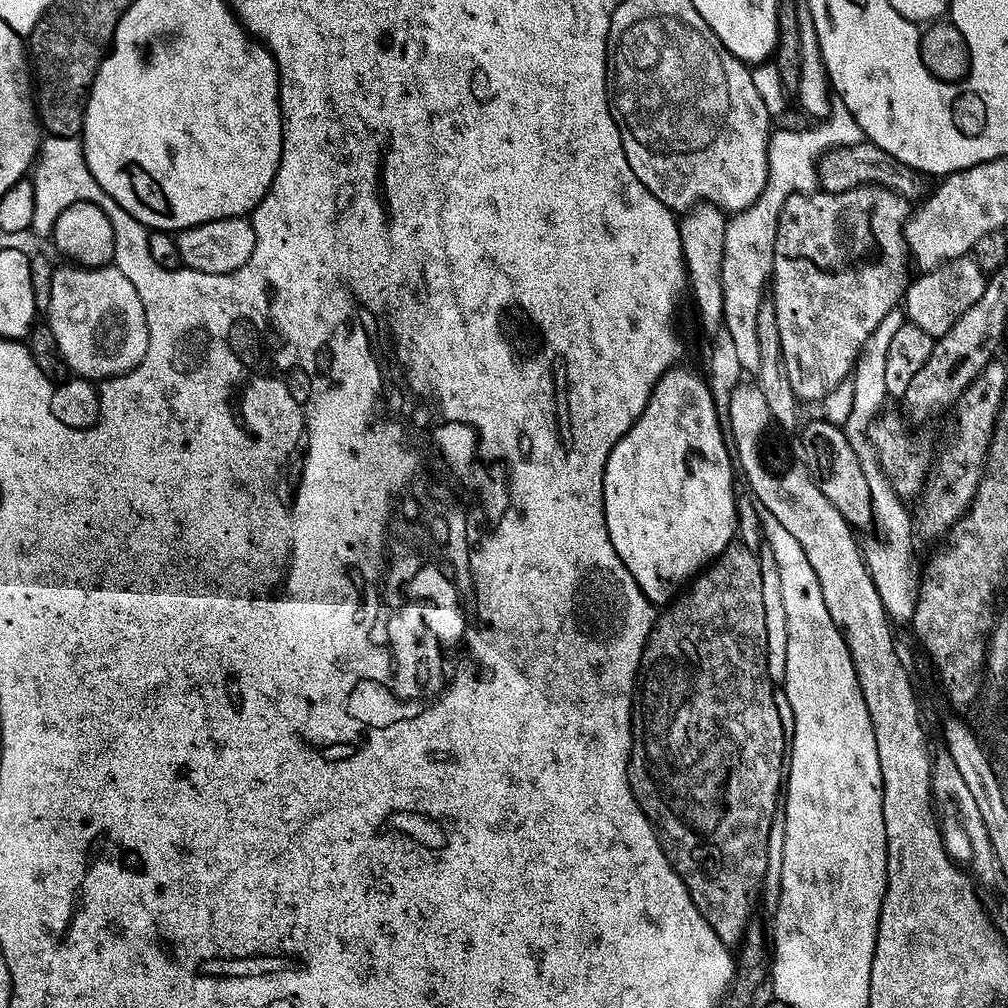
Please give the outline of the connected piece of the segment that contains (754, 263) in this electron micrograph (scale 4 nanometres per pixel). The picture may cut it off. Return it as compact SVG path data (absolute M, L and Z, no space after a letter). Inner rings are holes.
M833 95L830 99L830 109L827 114L819 121L818 124L812 128L805 127L799 130L788 129L779 127L775 129L770 135L768 140L768 150L767 150L767 164L768 164L768 181L766 186L762 190L762 194L757 198L751 206L746 210L735 213L728 220L728 225L726 226L726 250L724 251L724 257L722 258L722 286L724 287L724 326L728 327L730 332L736 332L736 343L735 348L740 348L740 358L739 361L743 368L743 371L748 374L756 374L759 370L759 344L758 344L758 335L757 335L757 321L758 321L758 312L762 307L762 301L764 292L766 296L766 289L769 287L771 278L772 278L772 263L774 262L774 242L776 241L776 231L778 230L780 216L782 214L783 207L786 206L786 202L796 193L799 192L814 192L818 188L818 161L821 156L824 156L825 153L832 151L836 148L845 148L846 146L858 146L859 144L865 143L864 131L862 126L858 126L858 122L854 122L854 114L850 114L850 110L845 103L842 102L840 96Z

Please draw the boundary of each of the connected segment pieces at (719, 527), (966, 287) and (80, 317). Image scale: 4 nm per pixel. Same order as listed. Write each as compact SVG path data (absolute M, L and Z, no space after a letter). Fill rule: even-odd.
M673 366L662 374L662 378L654 386L642 414L636 419L634 426L630 426L630 430L626 430L624 439L616 443L615 451L617 453L624 452L624 476L608 474L604 477L604 495L607 503L609 505L620 504L621 508L621 512L608 510L604 513L608 537L618 554L618 558L622 558L626 570L630 570L630 574L634 574L634 582L638 582L642 594L653 606L667 605L677 595L681 586L687 585L701 569L711 565L717 556L727 550L729 544L733 543L735 536L732 535L736 532L736 492L732 489L734 461L730 459L723 442L723 432L719 428L718 414L715 413L714 398L711 397L707 379L701 373L699 376L692 368L680 367Z
M975 257L949 260L935 270L921 273L911 281L905 292L904 311L909 323L919 326L928 336L939 338L982 296L987 284L987 273L978 266Z
M114 266L67 267L53 271L46 323L69 369L77 377L103 382L138 366L146 354L148 327L142 298L130 278Z

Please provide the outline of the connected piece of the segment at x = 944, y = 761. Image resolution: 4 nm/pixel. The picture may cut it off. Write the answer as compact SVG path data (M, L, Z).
M940 746L933 751L931 796L933 812L936 814L937 828L940 840L943 842L944 852L957 865L968 866L976 875L984 880L995 879L993 850L983 828L982 817L975 803L974 797L960 777L950 752Z

